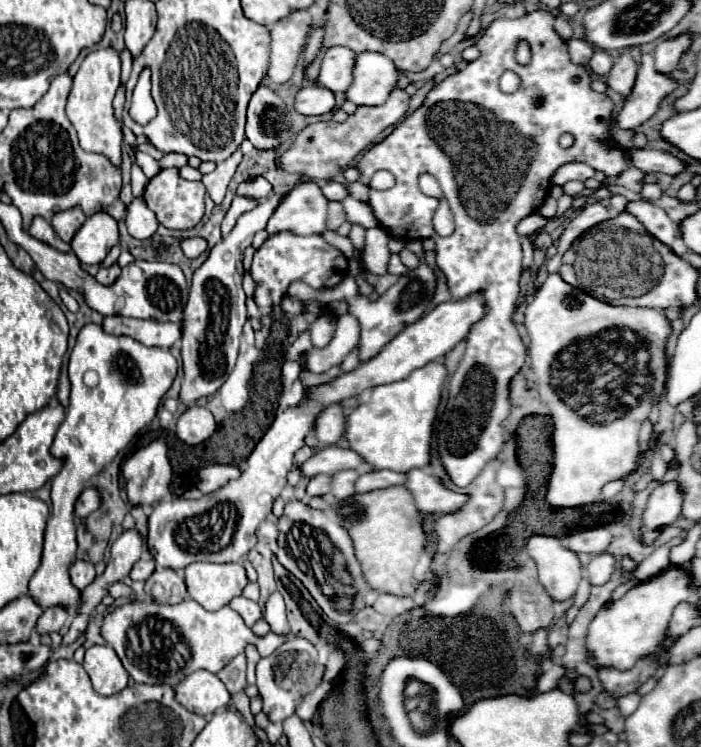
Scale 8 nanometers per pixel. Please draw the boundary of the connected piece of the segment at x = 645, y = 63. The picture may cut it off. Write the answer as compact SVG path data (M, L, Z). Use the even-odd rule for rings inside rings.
M643 53L635 85L629 97L625 97L625 103L615 117L615 125L619 129L637 129L657 111L663 97L675 87L677 83L673 79L655 71L653 55Z

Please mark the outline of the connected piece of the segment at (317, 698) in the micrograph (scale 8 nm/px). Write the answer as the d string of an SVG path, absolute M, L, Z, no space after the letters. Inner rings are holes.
M323 683L323 687L317 687L307 697L301 697L301 701L297 703L297 711L295 711L297 717L301 717L301 721L315 719L317 717L317 707L327 697L329 691L331 691L331 683Z

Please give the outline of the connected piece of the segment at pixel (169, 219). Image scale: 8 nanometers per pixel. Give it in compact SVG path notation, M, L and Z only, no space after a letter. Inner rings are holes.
M163 169L157 177L153 177L145 189L145 203L157 215L159 223L169 229L191 229L195 227L205 213L205 185L201 181L185 181L179 177L177 169Z

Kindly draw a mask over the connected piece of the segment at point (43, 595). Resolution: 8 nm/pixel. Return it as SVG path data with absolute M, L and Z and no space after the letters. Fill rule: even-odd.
M85 325L77 337L77 345L71 353L69 361L69 379L71 379L71 397L69 397L69 407L67 407L67 417L61 423L55 441L51 445L51 453L59 459L65 461L63 469L53 477L53 489L51 489L51 499L53 499L53 515L47 521L45 529L45 547L43 547L43 557L41 565L35 571L35 577L29 583L27 595L39 605L39 607L53 607L53 605L63 605L67 609L77 609L81 603L81 591L75 589L69 581L69 565L75 561L75 551L77 551L77 537L75 537L75 515L73 507L75 501L91 477L101 473L103 465L113 461L117 455L125 451L138 433L143 431L155 417L157 407L161 403L161 397L169 391L175 375L177 375L177 361L171 355L169 349L159 349L159 347L147 347L131 337L125 335L107 335L103 327L97 325Z

